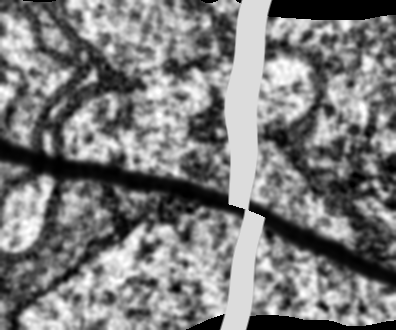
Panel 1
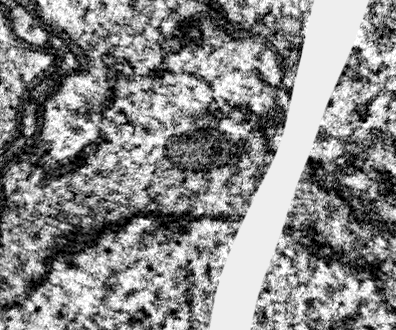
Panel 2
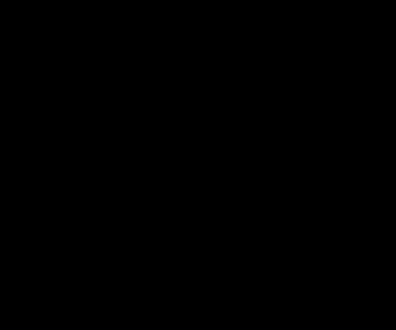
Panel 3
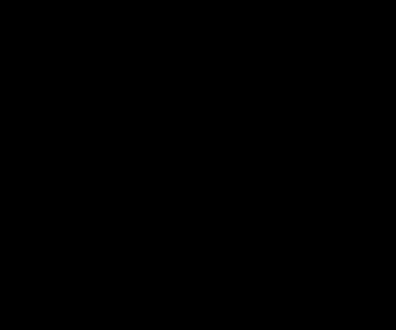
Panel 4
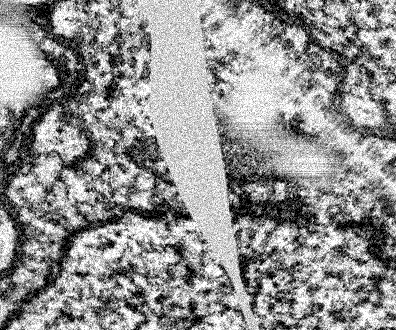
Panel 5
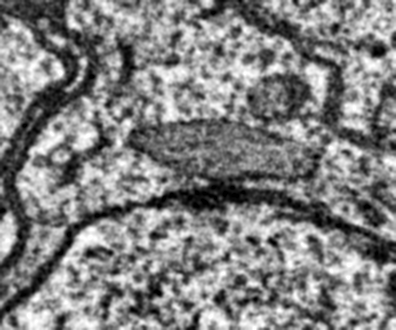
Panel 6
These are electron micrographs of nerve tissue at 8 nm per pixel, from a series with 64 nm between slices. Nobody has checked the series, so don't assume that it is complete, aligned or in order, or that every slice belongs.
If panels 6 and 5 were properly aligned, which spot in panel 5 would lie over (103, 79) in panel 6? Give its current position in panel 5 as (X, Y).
(88, 88)

